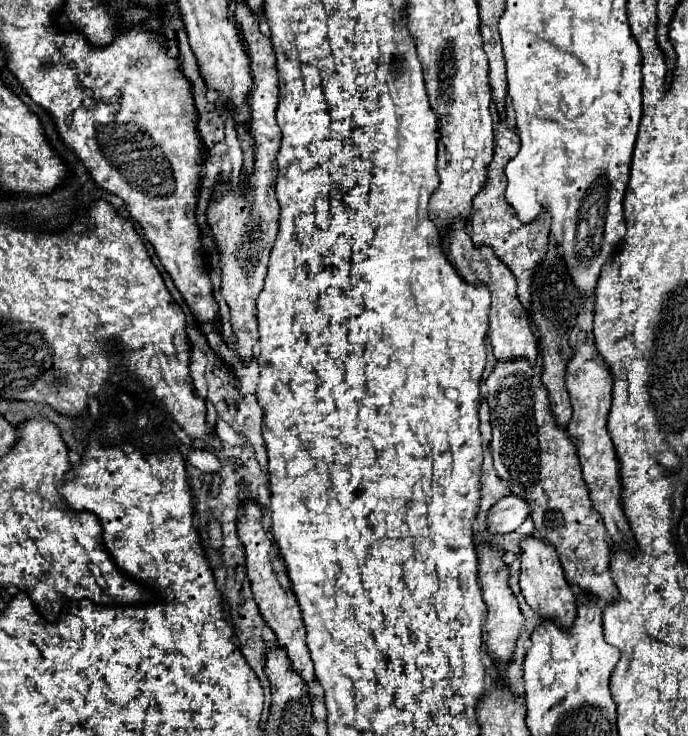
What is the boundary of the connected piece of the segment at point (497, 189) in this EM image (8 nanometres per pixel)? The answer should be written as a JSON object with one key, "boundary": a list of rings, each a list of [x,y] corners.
{"boundary":[[[499,122],[497,126],[497,146],[495,146],[495,156],[493,162],[489,164],[489,176],[485,188],[473,198],[473,216],[471,216],[471,240],[473,246],[491,246],[495,256],[509,266],[509,270],[515,274],[519,282],[519,298],[521,304],[529,312],[531,304],[531,280],[533,272],[537,270],[537,264],[545,258],[545,248],[549,244],[549,233],[551,228],[551,217],[547,213],[541,213],[531,224],[521,224],[513,208],[505,200],[505,164],[517,154],[519,148],[519,136],[515,134],[513,128],[507,126],[507,122]]]}

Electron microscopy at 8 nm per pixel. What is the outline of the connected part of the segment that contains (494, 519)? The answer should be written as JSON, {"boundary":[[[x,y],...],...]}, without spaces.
{"boundary":[[[517,496],[501,498],[487,514],[487,530],[491,534],[513,532],[529,516],[529,504]]]}

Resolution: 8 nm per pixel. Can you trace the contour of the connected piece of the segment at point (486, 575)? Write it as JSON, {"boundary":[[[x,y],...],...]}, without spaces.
{"boundary":[[[479,546],[481,550],[481,564],[479,564],[479,580],[483,586],[483,600],[489,608],[489,616],[487,616],[487,650],[495,662],[495,670],[503,672],[509,666],[509,660],[513,656],[515,650],[515,640],[525,624],[525,618],[519,610],[517,598],[513,596],[511,588],[509,588],[509,570],[507,564],[503,562],[503,550],[495,550],[489,546]]]}

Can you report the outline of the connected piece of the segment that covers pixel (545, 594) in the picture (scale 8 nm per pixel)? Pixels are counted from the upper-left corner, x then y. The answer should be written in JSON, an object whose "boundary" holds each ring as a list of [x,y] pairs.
{"boundary":[[[527,536],[519,542],[519,548],[521,548],[521,570],[519,570],[519,586],[521,586],[521,594],[523,598],[527,600],[527,604],[539,612],[541,616],[553,616],[563,628],[567,628],[575,614],[577,614],[577,602],[575,602],[575,596],[565,580],[565,574],[563,574],[563,566],[559,562],[559,556],[555,552],[555,548],[537,538],[537,536]]]}

